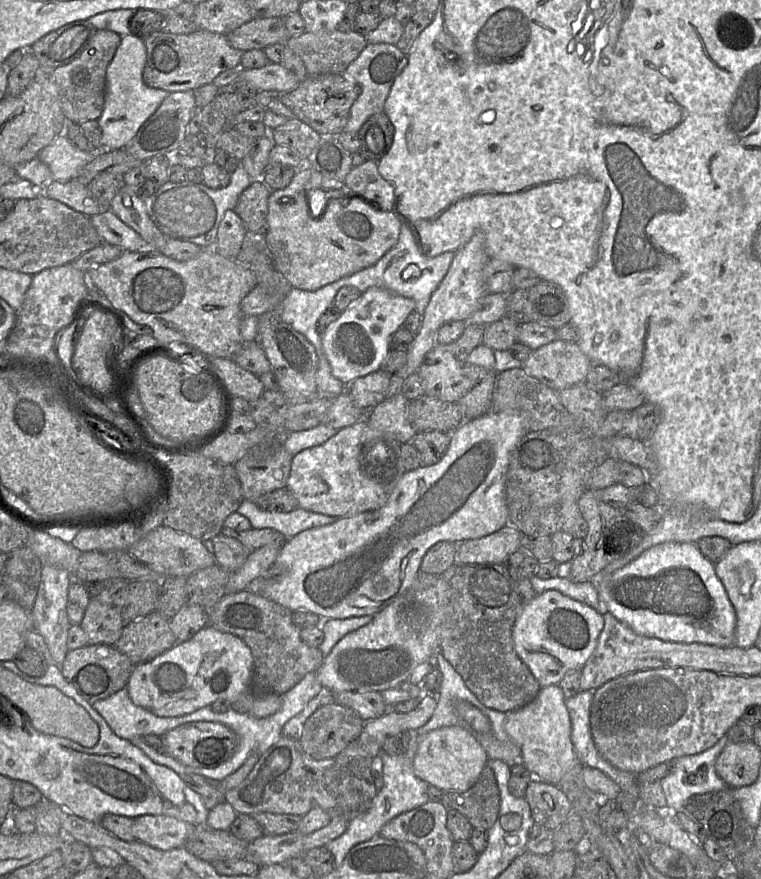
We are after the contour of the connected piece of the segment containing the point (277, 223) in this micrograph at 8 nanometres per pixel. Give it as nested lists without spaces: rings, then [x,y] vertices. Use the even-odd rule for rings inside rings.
[[[305,163],[301,165],[291,183],[284,189],[271,191],[268,198],[267,231],[265,244],[272,262],[292,287],[315,291],[345,276],[352,275],[374,265],[386,252],[396,245],[401,220],[394,211],[382,211],[351,191],[344,182],[329,178]],[[318,189],[325,193],[325,207],[313,217],[307,193]]]

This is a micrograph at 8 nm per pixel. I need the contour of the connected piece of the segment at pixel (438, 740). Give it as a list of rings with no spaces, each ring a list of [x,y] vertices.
[[[448,726],[423,735],[414,757],[414,773],[428,785],[447,792],[465,791],[477,780],[488,756],[476,736],[460,726]]]

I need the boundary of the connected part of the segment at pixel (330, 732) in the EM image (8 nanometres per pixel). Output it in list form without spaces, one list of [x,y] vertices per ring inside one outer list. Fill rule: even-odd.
[[[338,703],[319,707],[305,722],[298,739],[306,755],[315,760],[332,758],[343,751],[351,742],[358,739],[365,721],[352,708]]]

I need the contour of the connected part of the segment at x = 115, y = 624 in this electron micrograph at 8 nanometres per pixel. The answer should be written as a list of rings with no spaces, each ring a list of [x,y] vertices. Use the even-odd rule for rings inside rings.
[[[91,597],[80,626],[87,636],[87,645],[114,645],[122,634],[124,621],[119,607],[103,604],[96,597]]]

